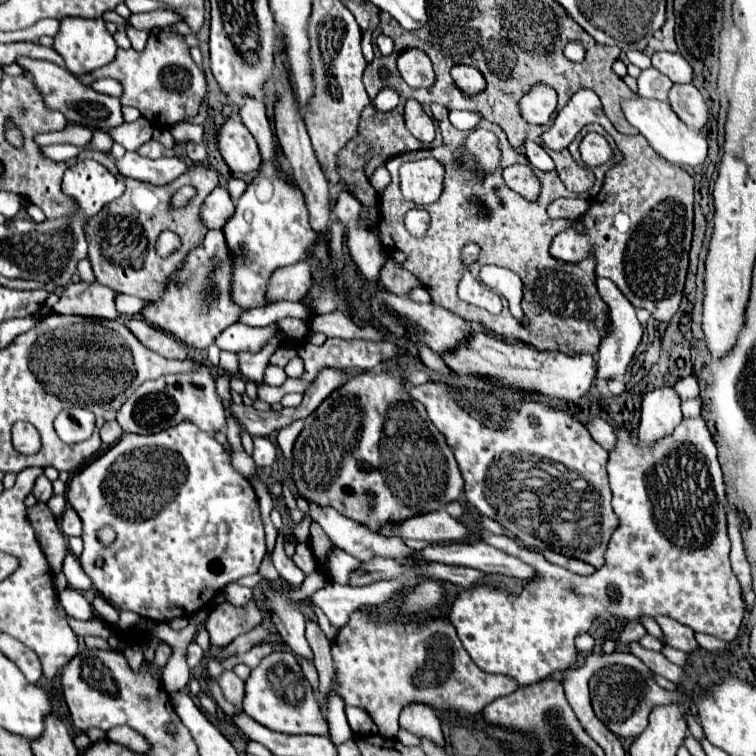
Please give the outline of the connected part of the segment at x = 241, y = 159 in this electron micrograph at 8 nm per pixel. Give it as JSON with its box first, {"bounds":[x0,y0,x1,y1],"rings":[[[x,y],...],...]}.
{"bounds":[218,118,262,174],"rings":[[[230,118],[220,128],[218,148],[232,172],[250,174],[250,172],[258,172],[262,166],[258,144],[240,118]]]}

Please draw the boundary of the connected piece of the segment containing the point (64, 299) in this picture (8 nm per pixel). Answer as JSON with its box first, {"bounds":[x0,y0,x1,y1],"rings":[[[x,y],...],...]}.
{"bounds":[54,280,118,318],"rings":[[[76,280],[62,290],[54,312],[94,318],[116,318],[118,312],[114,308],[114,298],[116,292],[106,284]]]}

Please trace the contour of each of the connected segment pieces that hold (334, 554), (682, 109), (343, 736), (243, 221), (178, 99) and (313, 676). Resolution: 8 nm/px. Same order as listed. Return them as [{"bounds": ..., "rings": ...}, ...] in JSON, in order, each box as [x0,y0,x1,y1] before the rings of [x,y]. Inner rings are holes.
[{"bounds":[328,544,358,584],"rings":[[[332,544],[332,550],[328,554],[328,572],[332,576],[334,582],[338,584],[346,584],[346,576],[350,576],[350,572],[354,568],[358,568],[358,560],[350,554],[346,554],[344,550],[340,550],[338,546]]]},{"bounds":[668,84,708,130],"rings":[[[674,84],[668,92],[670,106],[678,118],[694,130],[700,130],[708,120],[708,108],[694,84]]]},{"bounds":[326,684,352,746],"rings":[[[336,684],[332,688],[332,694],[330,694],[330,700],[328,700],[326,720],[328,720],[328,726],[330,726],[328,738],[332,740],[334,746],[340,746],[342,742],[346,742],[346,740],[352,738],[352,730],[350,730],[346,714],[344,714],[344,704],[342,704],[342,700],[338,700]]]},{"bounds":[224,174,322,310],"rings":[[[278,174],[259,177],[248,185],[236,202],[234,216],[224,224],[224,238],[232,260],[232,292],[230,298],[244,310],[266,306],[266,288],[274,270],[306,260],[312,270],[312,280],[322,284],[322,262],[316,254],[318,238],[308,224],[306,204],[296,184],[282,180]]]},{"bounds":[80,26,206,128],"rings":[[[170,26],[152,28],[144,52],[127,52],[119,48],[114,60],[106,64],[106,68],[100,68],[94,72],[94,76],[80,76],[80,80],[84,84],[92,84],[94,80],[108,76],[116,78],[124,86],[124,94],[120,98],[122,104],[138,108],[146,120],[166,128],[180,124],[186,118],[194,118],[206,94],[204,72],[194,64],[184,36],[172,32]]]},{"bounds":[294,654,319,691],"rings":[[[294,654],[294,657],[298,660],[302,668],[304,677],[308,680],[313,690],[318,691],[319,690],[319,677],[318,677],[317,670],[314,666],[314,663],[306,660],[305,658],[300,658],[300,656],[296,656],[296,654]]]}]

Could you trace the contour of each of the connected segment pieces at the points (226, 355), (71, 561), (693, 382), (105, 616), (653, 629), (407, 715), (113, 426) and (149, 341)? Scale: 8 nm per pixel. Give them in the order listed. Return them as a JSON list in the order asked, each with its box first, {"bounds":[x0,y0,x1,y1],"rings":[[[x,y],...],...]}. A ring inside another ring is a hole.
[{"bounds":[220,352,240,376],"rings":[[[222,352],[222,354],[220,354],[220,368],[222,368],[226,374],[230,374],[230,376],[240,374],[240,372],[238,372],[238,356],[232,354],[232,352]]]},{"bounds":[62,552,92,592],"rings":[[[72,552],[66,556],[62,572],[64,572],[64,576],[66,576],[70,588],[74,588],[74,590],[82,590],[82,592],[88,592],[88,590],[92,588],[90,578],[84,574],[84,570],[82,570],[78,558],[76,558]]]},{"bounds":[676,374,700,400],"rings":[[[694,374],[682,378],[676,382],[676,390],[678,394],[682,396],[682,400],[688,400],[688,398],[696,398],[700,394],[700,388],[698,388],[698,380]]]},{"bounds":[92,596,118,624],"rings":[[[94,596],[92,606],[100,612],[100,616],[102,616],[102,620],[104,620],[104,622],[114,624],[114,622],[118,620],[118,610],[116,610],[112,604],[108,604],[106,600],[102,600],[102,596]]]},{"bounds":[640,616,665,645],"rings":[[[645,616],[645,617],[642,617],[640,621],[645,627],[645,629],[647,630],[647,633],[658,638],[661,641],[661,643],[665,645],[662,631],[654,618]]]},{"bounds":[399,704,444,748],"rings":[[[408,704],[402,708],[399,717],[399,725],[406,728],[408,732],[416,734],[416,736],[426,736],[432,742],[436,742],[438,746],[444,748],[444,738],[442,738],[442,728],[440,728],[440,720],[436,718],[432,706],[428,704]]]},{"bounds":[100,420,122,446],"rings":[[[110,420],[100,428],[100,436],[102,436],[102,442],[106,446],[114,446],[122,436],[122,428],[120,428],[120,424],[116,420]]]},{"bounds":[126,318,190,360],"rings":[[[130,318],[126,320],[126,326],[138,336],[138,340],[142,340],[142,344],[146,344],[150,350],[166,356],[166,358],[178,358],[178,360],[186,360],[190,358],[190,350],[186,344],[178,342],[174,336],[170,336],[168,332],[152,326],[150,322],[146,322],[144,318]]]}]

